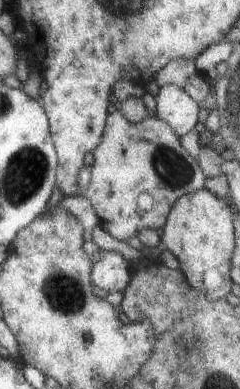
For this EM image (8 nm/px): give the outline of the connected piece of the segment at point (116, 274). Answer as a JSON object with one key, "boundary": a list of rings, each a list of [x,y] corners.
{"boundary":[[[117,251],[110,252],[94,264],[94,284],[109,293],[125,292],[131,284],[130,261]]]}

